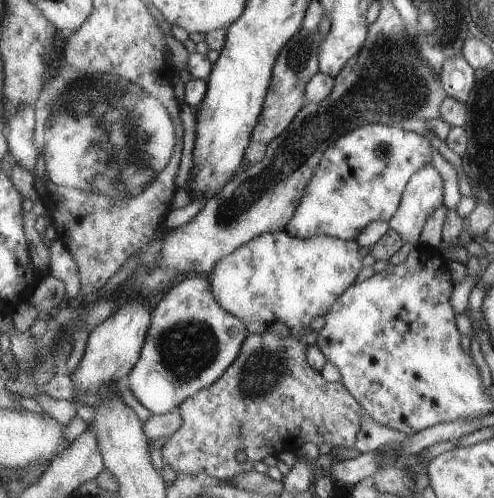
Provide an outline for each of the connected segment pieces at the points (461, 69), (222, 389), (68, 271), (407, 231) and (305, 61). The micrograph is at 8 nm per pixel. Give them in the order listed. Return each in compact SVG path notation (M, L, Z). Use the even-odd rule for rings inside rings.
M457 56L447 60L447 64L443 66L441 82L448 97L467 104L477 82L477 72L464 56Z
M266 329L262 334L249 334L247 340L243 342L239 357L231 364L230 368L227 368L225 374L223 374L215 384L201 390L198 394L191 396L181 404L179 413L181 414L181 418L183 418L183 424L175 434L167 438L167 442L162 446L163 462L174 469L175 472L189 472L189 474L207 472L209 476L228 481L231 480L231 478L235 478L237 474L254 471L255 464L265 460L267 456L277 456L284 451L297 452L303 444L309 442L314 443L316 446L328 444L330 448L352 448L353 444L357 442L357 434L359 434L359 430L361 430L361 421L363 415L365 415L363 406L353 397L353 394L349 392L349 388L341 383L335 384L333 382L327 382L318 369L311 367L311 364L307 361L307 350L309 346L310 344L307 344L305 340L295 338L295 336L291 334L286 338L279 338L277 334L269 332Z
M53 241L48 243L48 247L49 266L45 274L59 278L66 286L67 297L76 302L81 292L80 268L77 262L72 258L63 241Z
M425 164L417 174L411 176L402 204L393 219L388 222L390 229L399 232L405 243L417 242L429 216L443 206L445 180L435 166Z
M321 30L317 34L303 34L297 32L286 48L283 48L279 56L278 63L275 64L273 79L265 100L265 108L261 112L259 124L255 126L255 131L251 134L253 142L264 143L269 145L277 136L283 135L287 128L291 127L295 116L299 115L304 107L308 104L305 98L305 88L311 82L311 78L320 72L319 68L319 48L327 32Z

